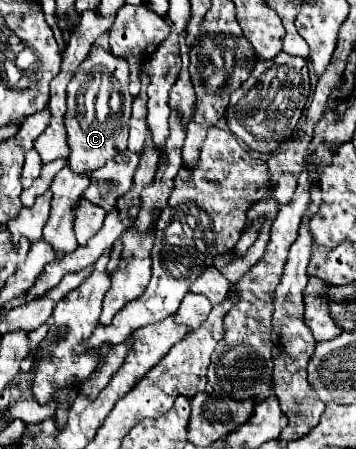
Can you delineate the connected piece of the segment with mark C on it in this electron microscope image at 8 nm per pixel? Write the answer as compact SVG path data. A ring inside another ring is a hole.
M92 49L88 59L80 65L76 75L68 83L68 111L64 125L68 131L70 147L68 167L76 175L92 173L116 153L126 151L132 101L134 97L128 91L128 63L124 63L120 57L112 57L104 49ZM104 81L106 85L110 85L110 101L98 101L98 91Z

